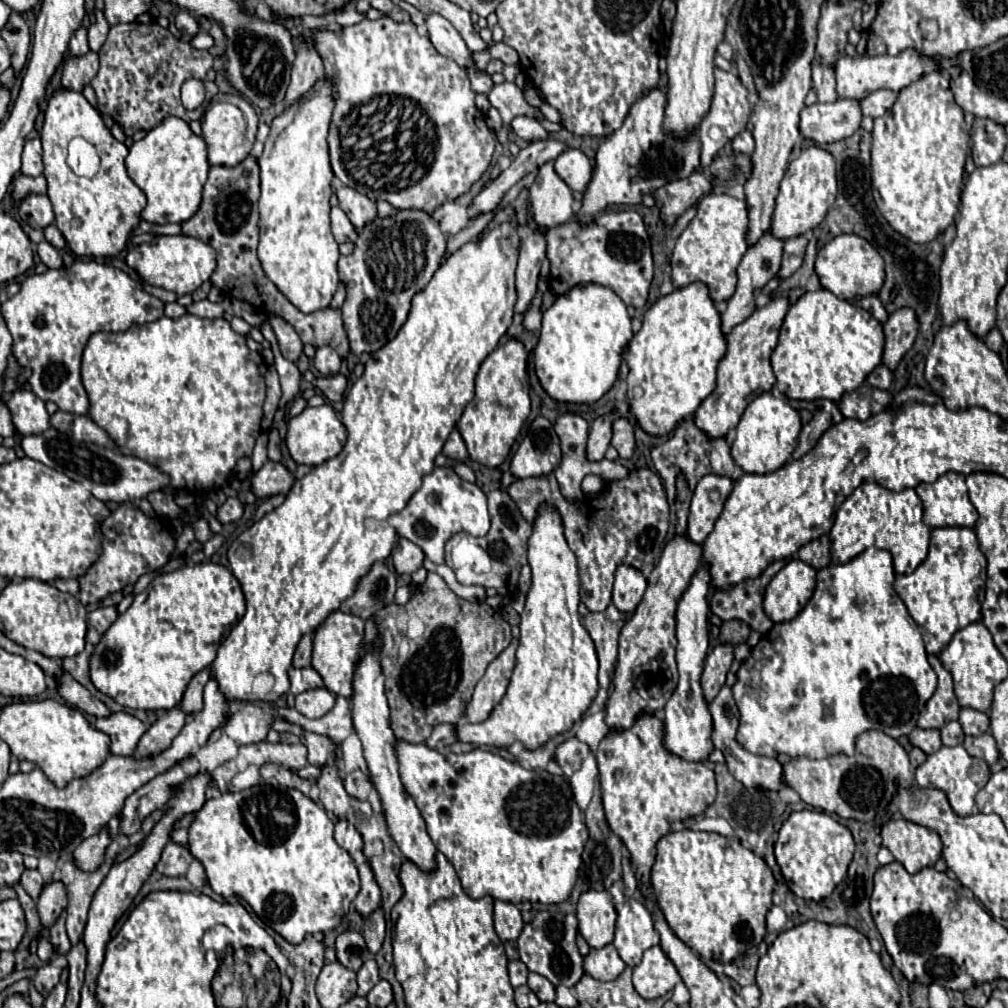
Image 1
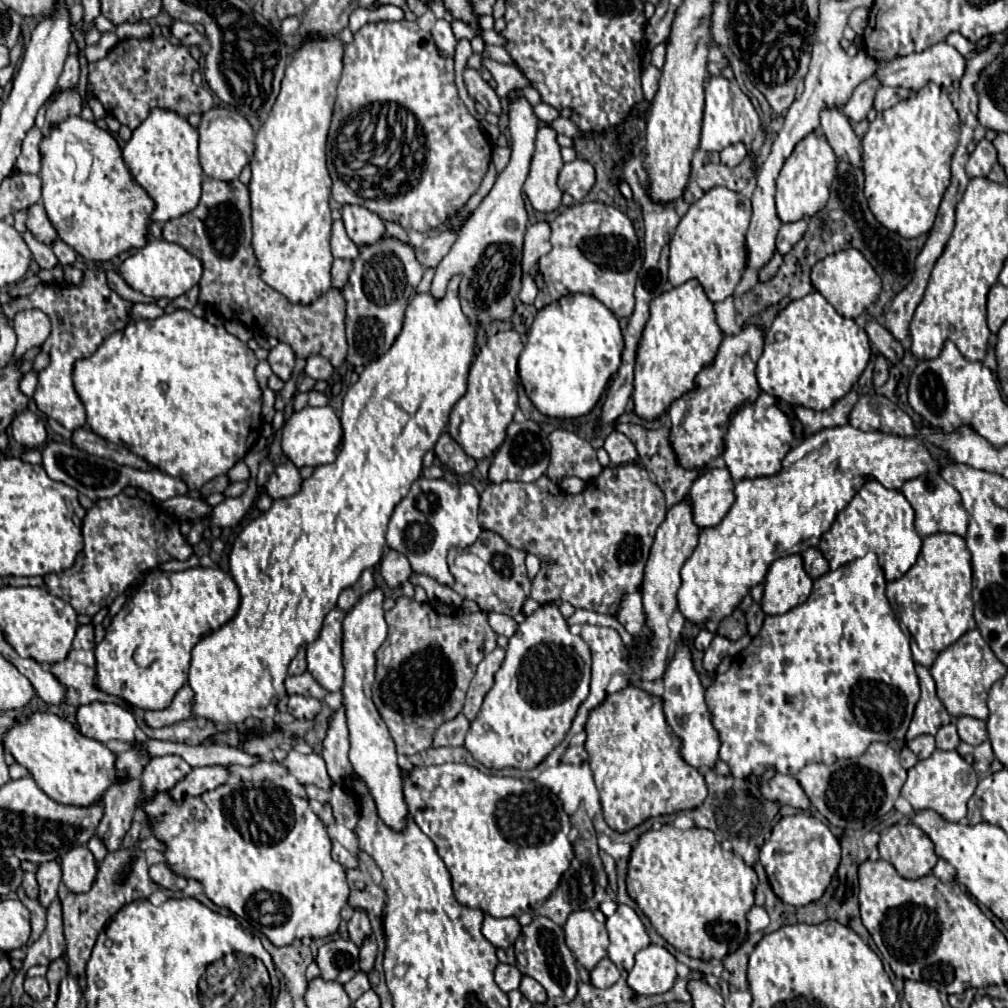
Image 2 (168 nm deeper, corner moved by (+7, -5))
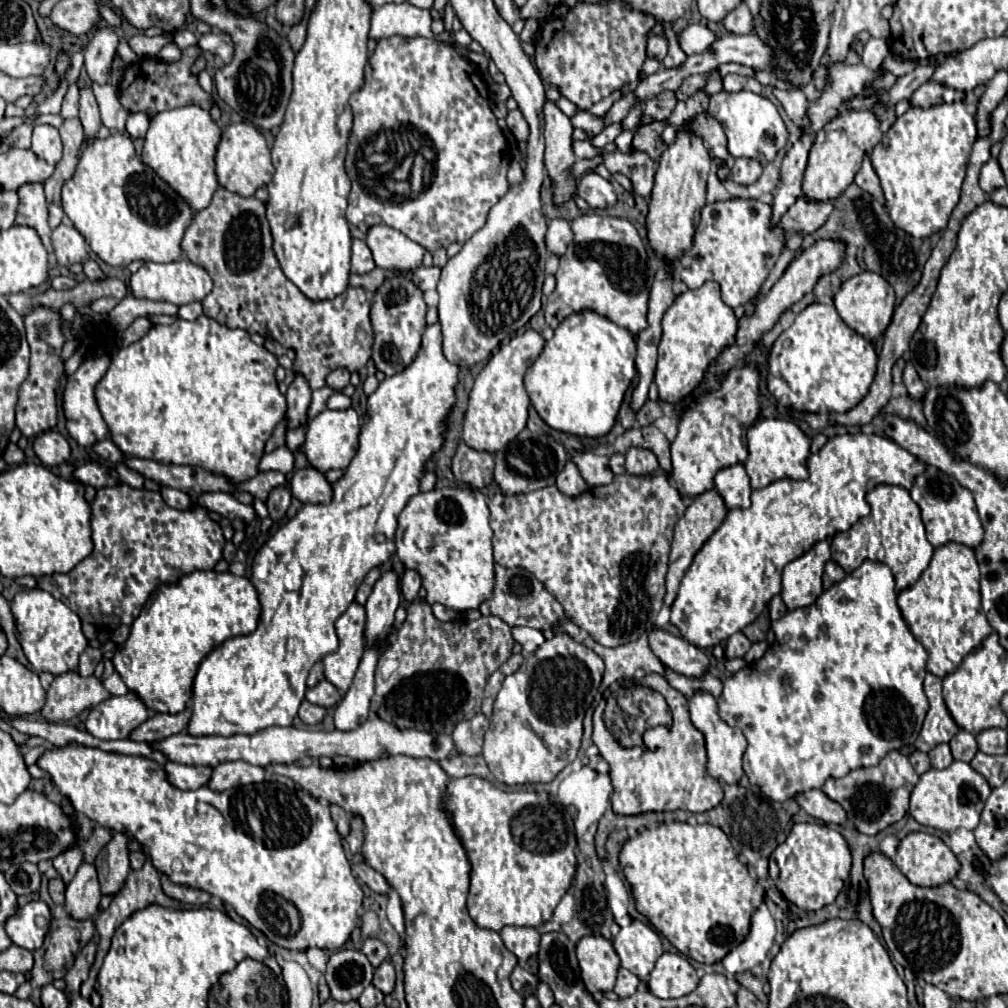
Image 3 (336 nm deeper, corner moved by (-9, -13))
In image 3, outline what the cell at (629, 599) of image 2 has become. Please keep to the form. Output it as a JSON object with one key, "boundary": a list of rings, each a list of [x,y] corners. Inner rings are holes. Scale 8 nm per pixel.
{"boundary":[[[652,631],[650,647],[668,669],[672,669],[688,679],[698,679],[698,677],[706,675],[706,671],[710,667],[710,661],[702,649],[696,649],[686,639],[674,637],[666,631]]]}

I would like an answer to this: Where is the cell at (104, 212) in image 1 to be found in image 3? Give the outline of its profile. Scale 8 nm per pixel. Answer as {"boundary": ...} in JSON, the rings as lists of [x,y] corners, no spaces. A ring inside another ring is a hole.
{"boundary":[[[128,135],[96,139],[80,153],[74,177],[62,187],[62,209],[108,265],[132,261],[170,263],[182,259],[182,237],[192,221],[192,207],[158,173],[144,165]]]}

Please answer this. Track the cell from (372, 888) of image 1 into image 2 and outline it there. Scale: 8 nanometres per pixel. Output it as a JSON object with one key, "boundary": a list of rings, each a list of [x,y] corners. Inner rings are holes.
{"boundary":[[[356,909],[352,919],[348,921],[348,933],[350,933],[350,939],[360,945],[364,941],[364,937],[368,937],[372,933],[372,927],[370,927],[370,919],[366,915],[364,909]]]}

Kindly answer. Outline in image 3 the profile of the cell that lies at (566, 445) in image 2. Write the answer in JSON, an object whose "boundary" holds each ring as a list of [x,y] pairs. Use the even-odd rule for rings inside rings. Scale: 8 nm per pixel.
{"boundary":[[[584,451],[580,455],[574,455],[572,461],[578,465],[584,481],[588,483],[588,487],[600,487],[600,485],[608,485],[614,479],[614,473],[608,465],[608,457],[600,457],[596,453]]]}

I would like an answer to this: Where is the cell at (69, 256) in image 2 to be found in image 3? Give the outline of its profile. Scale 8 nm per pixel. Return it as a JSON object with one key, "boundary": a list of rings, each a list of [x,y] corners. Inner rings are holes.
{"boundary":[[[86,259],[86,261],[84,261],[84,275],[86,275],[88,279],[92,279],[92,281],[100,281],[100,279],[106,277],[106,275],[102,273],[102,269],[98,267],[98,263],[92,261],[92,259]]]}

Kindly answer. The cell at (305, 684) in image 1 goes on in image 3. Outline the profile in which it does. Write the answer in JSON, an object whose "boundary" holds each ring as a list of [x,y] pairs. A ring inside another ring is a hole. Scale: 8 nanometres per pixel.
{"boundary":[[[320,681],[316,687],[306,689],[306,699],[314,705],[322,705],[322,707],[334,707],[338,705],[338,701],[342,699],[342,695],[338,693],[338,689],[330,683],[330,681]]]}

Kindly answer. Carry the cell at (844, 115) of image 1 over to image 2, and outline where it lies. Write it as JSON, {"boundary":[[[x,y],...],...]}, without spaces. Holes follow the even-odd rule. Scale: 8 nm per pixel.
{"boundary":[[[868,81],[860,83],[860,85],[854,89],[854,93],[852,93],[852,97],[848,99],[848,103],[842,107],[844,115],[846,115],[848,119],[854,119],[856,123],[862,121],[862,119],[866,119],[868,111],[872,109],[872,99],[874,99],[876,89],[878,89],[876,83],[868,83]]]}

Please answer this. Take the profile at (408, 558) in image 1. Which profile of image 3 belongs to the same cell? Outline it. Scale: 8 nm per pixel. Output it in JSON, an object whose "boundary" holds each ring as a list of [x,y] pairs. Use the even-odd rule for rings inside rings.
{"boundary":[[[406,571],[404,573],[404,577],[402,577],[402,597],[408,601],[408,603],[412,603],[416,597],[418,597],[418,591],[420,591],[420,585],[422,585],[422,581],[420,581],[420,575],[416,575],[416,571]]]}

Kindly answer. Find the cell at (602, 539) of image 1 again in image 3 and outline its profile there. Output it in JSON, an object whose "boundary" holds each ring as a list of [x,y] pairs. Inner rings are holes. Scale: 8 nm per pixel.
{"boundary":[[[660,473],[660,475],[616,475],[614,481],[610,485],[604,487],[594,487],[584,491],[578,497],[568,497],[564,495],[558,487],[544,487],[538,491],[530,491],[526,495],[504,495],[504,493],[496,493],[490,501],[488,501],[488,509],[490,509],[490,527],[494,531],[494,561],[498,565],[504,565],[508,569],[512,567],[524,567],[526,571],[530,571],[544,587],[550,595],[556,597],[556,601],[560,601],[560,605],[564,607],[566,617],[576,623],[580,629],[588,631],[590,637],[604,645],[604,647],[618,647],[624,643],[632,643],[636,641],[642,633],[650,631],[654,627],[656,615],[660,611],[660,607],[664,605],[664,595],[666,595],[666,571],[668,571],[668,553],[670,553],[670,543],[672,543],[672,533],[674,533],[674,525],[678,523],[678,519],[684,515],[686,507],[676,491],[676,487],[670,483],[670,479]]]}

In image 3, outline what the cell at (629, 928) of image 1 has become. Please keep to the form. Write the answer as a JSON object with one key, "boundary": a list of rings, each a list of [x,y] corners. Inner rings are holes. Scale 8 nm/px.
{"boundary":[[[632,921],[628,927],[622,927],[612,939],[612,945],[620,957],[620,965],[638,979],[644,979],[652,971],[656,959],[664,953],[658,933],[642,921]]]}

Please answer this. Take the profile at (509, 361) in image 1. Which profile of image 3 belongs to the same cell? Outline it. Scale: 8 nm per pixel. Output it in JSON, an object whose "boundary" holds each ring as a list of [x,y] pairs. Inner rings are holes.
{"boundary":[[[528,329],[522,335],[514,337],[508,345],[500,347],[496,353],[492,353],[488,365],[478,373],[474,387],[470,391],[462,435],[466,445],[478,451],[496,453],[500,451],[500,447],[506,447],[510,439],[514,439],[526,427],[530,399],[522,385],[522,377],[526,369],[532,365],[532,361],[540,355],[542,347],[544,337],[538,331]]]}

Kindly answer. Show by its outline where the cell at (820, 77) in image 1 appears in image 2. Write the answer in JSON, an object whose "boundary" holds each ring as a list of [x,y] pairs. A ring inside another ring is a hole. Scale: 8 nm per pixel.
{"boundary":[[[822,109],[820,129],[840,159],[844,159],[852,165],[858,165],[858,161],[860,161],[860,151],[858,151],[860,139],[852,131],[848,119],[842,115],[840,109]]]}

